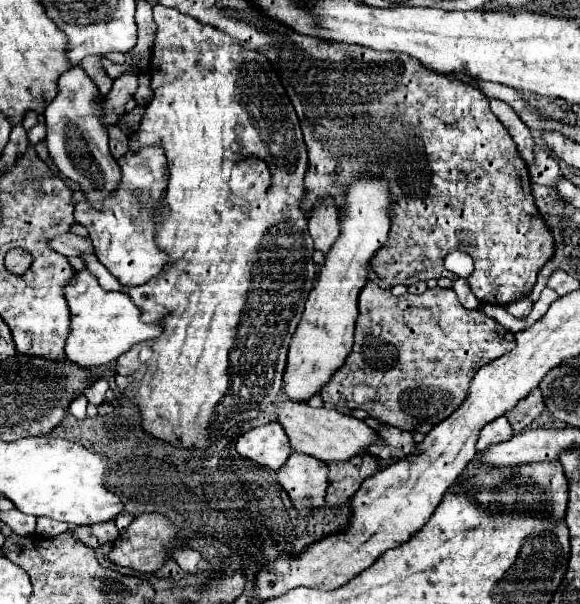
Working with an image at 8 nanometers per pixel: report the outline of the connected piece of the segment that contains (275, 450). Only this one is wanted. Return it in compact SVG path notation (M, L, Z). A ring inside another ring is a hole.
M269 422L267 426L257 426L237 440L237 452L261 466L281 468L289 454L293 452L279 422Z

